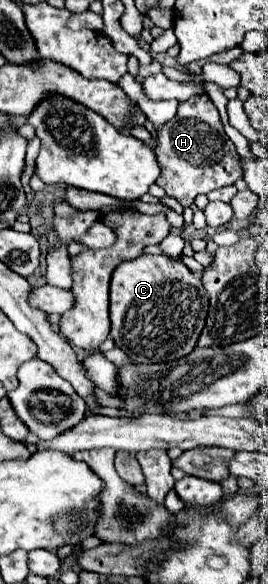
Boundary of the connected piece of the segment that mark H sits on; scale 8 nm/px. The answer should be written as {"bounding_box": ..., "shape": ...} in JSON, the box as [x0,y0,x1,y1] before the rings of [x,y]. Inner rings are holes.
{"bounding_box":[155,95,243,207],"shape":[[[195,95],[179,103],[177,115],[157,131],[155,139],[155,153],[161,165],[161,177],[157,179],[157,185],[165,189],[165,195],[177,199],[183,207],[193,205],[197,195],[233,185],[243,177],[235,145],[225,135],[217,107],[207,95]]]}

